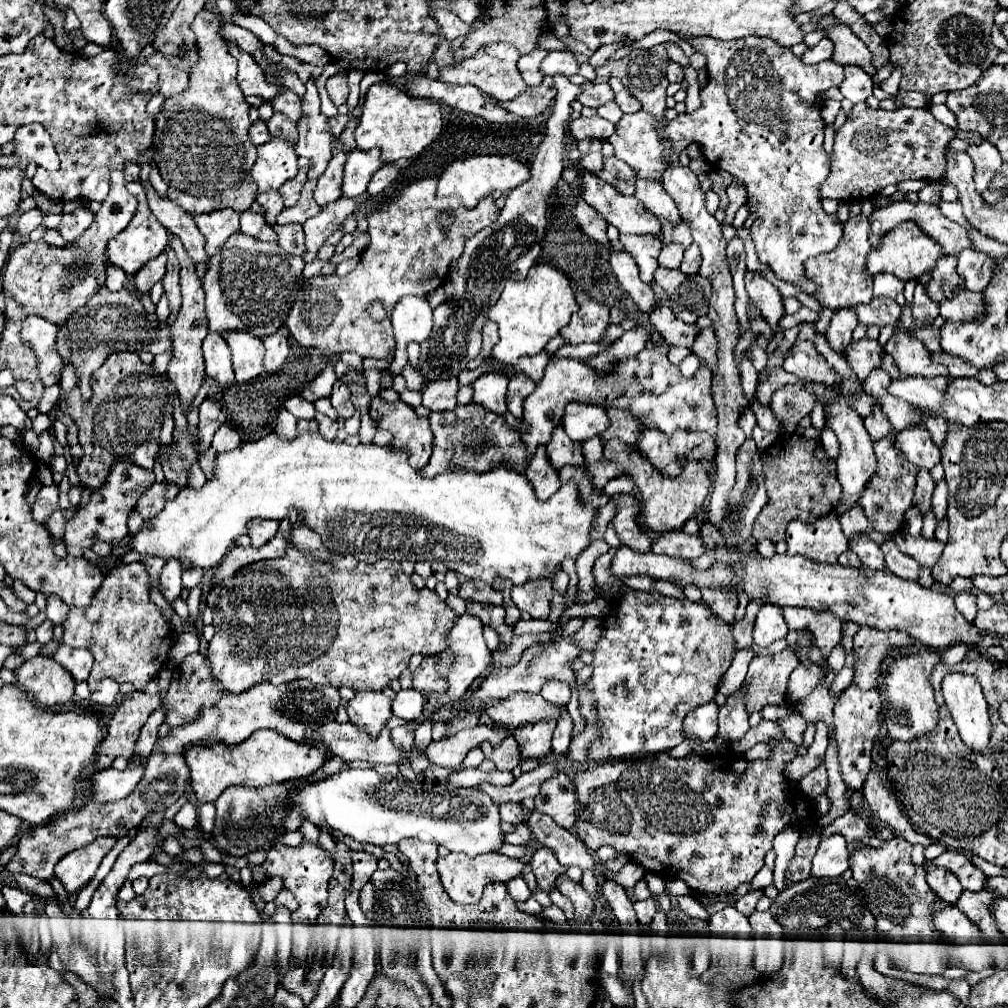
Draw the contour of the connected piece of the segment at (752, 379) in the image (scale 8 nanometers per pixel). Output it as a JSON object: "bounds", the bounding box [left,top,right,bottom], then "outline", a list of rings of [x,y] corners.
{"bounds":[740,355,758,403],"outline":[[[746,355],[742,357],[742,365],[740,365],[740,377],[742,377],[742,389],[746,399],[752,403],[754,401],[754,391],[756,391],[756,381],[758,381],[758,373],[754,369],[754,365],[746,359]]]}

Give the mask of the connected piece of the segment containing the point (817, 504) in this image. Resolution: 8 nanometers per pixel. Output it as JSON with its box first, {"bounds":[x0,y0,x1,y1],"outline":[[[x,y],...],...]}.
{"bounds":[754,433,842,543],"outline":[[[782,433],[778,441],[762,455],[762,471],[768,489],[768,503],[754,523],[754,539],[766,537],[776,543],[778,539],[784,539],[786,525],[792,519],[814,523],[822,515],[832,513],[842,497],[842,487],[836,479],[836,461],[824,453],[818,439],[814,441],[792,433]]]}

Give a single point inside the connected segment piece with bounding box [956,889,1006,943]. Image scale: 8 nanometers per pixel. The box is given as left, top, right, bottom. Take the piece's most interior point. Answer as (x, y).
(978, 906)

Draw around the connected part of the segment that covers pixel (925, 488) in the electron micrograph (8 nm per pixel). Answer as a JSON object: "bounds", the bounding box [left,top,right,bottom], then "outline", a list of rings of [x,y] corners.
{"bounds":[914,469,936,515],"outline":[[[920,469],[918,471],[918,479],[916,479],[916,489],[914,489],[914,505],[920,509],[922,515],[926,515],[932,509],[930,497],[932,497],[934,487],[936,487],[936,483],[932,481],[930,471],[928,469]]]}

